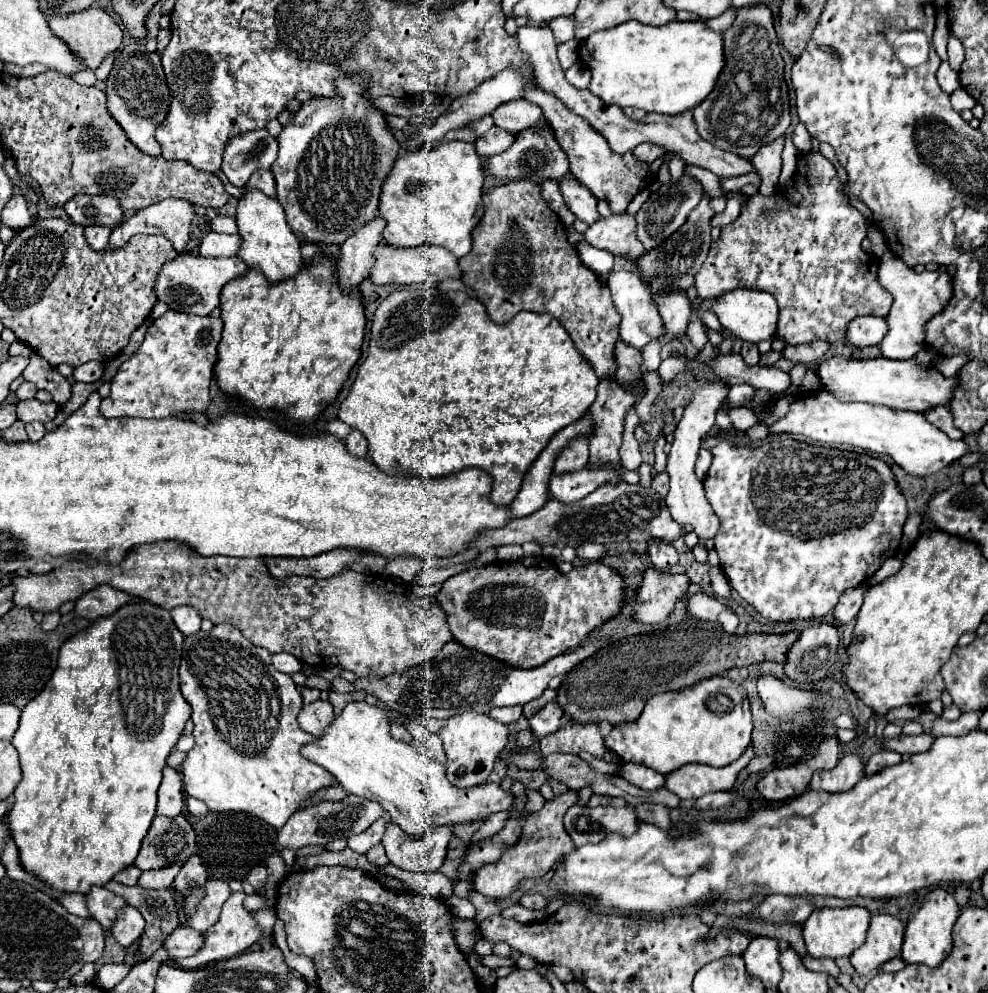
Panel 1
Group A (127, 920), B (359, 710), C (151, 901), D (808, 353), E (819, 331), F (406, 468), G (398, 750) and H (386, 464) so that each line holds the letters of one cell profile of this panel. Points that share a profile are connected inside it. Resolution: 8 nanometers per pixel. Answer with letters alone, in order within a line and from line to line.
A
B G
C
D
E
F H

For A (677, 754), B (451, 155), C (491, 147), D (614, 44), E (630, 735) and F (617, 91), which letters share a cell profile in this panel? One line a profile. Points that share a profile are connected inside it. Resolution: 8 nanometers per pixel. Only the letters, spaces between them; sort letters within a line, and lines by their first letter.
A E
B
C
D F

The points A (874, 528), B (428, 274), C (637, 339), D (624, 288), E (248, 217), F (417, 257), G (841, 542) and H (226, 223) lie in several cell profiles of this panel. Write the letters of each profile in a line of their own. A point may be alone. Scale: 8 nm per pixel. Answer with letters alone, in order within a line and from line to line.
A G
B F
C D
E
H

